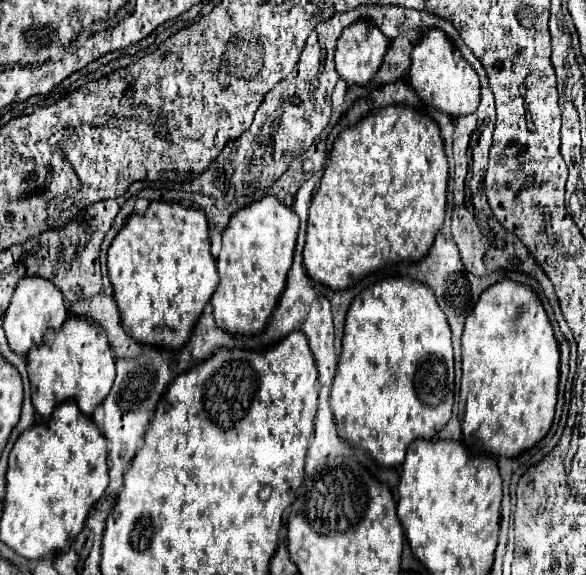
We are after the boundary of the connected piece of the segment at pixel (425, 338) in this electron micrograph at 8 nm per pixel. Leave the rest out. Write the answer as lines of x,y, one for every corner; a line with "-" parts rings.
409,276
387,278
365,288
353,300
329,402
339,436
351,446
367,450
385,468
399,468
413,440
431,440
443,430
453,408
453,348
449,324
429,286

